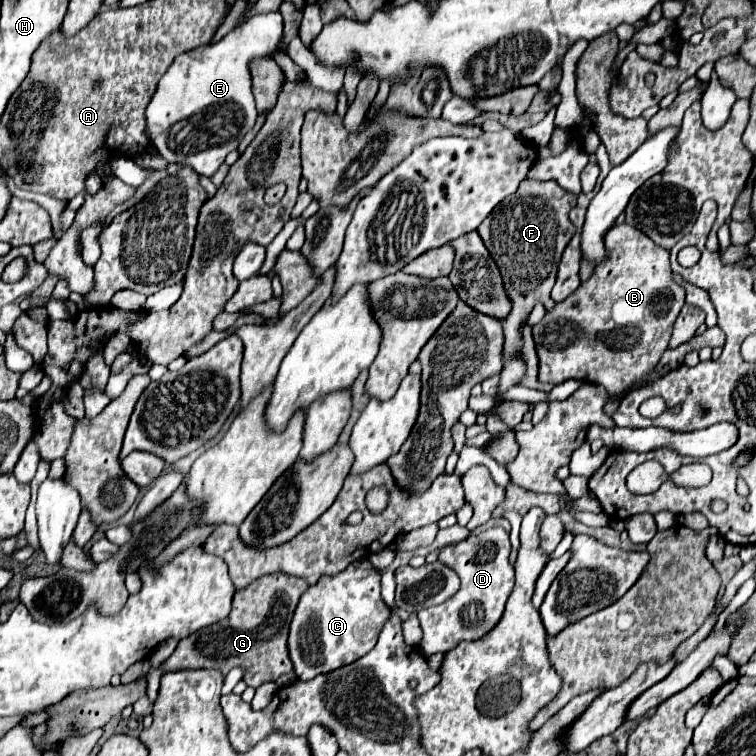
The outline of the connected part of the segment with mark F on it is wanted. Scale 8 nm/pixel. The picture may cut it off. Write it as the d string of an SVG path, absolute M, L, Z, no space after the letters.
M523 180L515 194L505 198L495 210L485 218L479 226L479 234L491 252L493 260L499 266L499 272L505 280L505 292L511 300L511 314L503 320L505 344L503 344L503 370L499 392L517 386L519 380L525 376L525 362L519 356L519 348L523 342L523 326L527 316L535 308L535 304L543 304L545 310L553 310L551 288L557 278L557 266L563 254L563 248L575 234L575 226L569 222L569 212L575 206L577 196L565 192L555 180L537 182L537 180Z

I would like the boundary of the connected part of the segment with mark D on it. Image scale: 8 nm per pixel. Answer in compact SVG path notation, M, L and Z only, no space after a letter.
M489 528L479 534L469 534L465 540L449 544L439 552L439 560L455 570L461 578L461 588L443 604L425 608L417 614L423 630L423 640L419 642L423 656L447 652L463 640L477 640L499 622L515 582L513 566L509 564L509 552L511 542L503 528Z

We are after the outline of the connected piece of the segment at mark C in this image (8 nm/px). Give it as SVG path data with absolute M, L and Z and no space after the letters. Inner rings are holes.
M357 560L351 566L347 566L343 572L321 578L315 586L311 586L301 596L291 622L291 630L289 630L289 656L291 656L297 678L311 680L315 674L331 672L339 666L351 664L353 660L365 656L377 644L379 632L383 630L391 614L391 608L381 598L379 580L381 580L381 574L369 560Z

